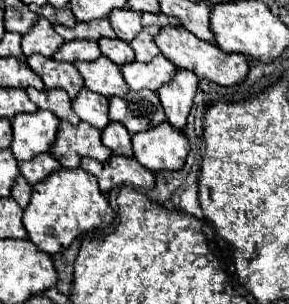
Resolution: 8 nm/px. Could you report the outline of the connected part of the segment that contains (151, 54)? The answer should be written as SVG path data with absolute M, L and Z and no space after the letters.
M147 26L147 28L143 28L141 34L137 34L137 38L131 42L131 46L133 46L135 54L137 54L137 62L151 62L151 60L159 54L159 50L157 50L157 46L155 46L155 42L153 42L157 30L159 30L159 26Z

